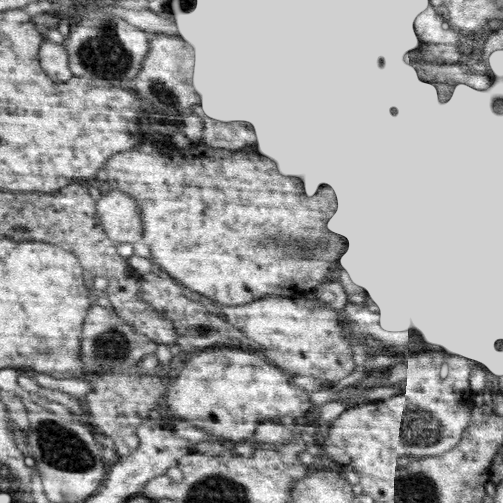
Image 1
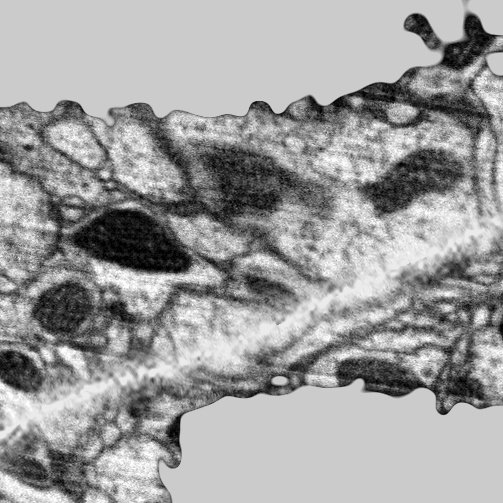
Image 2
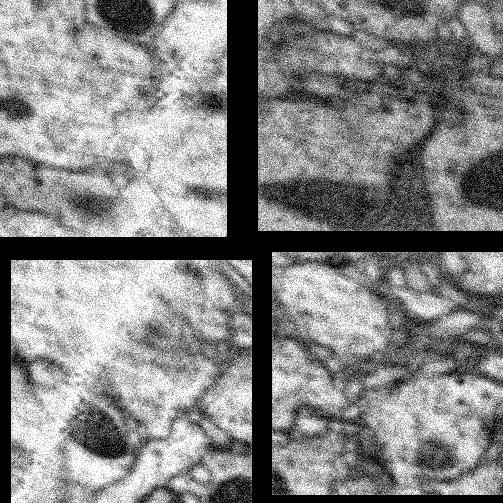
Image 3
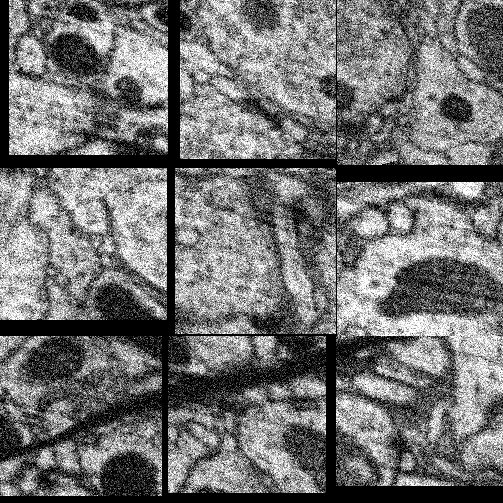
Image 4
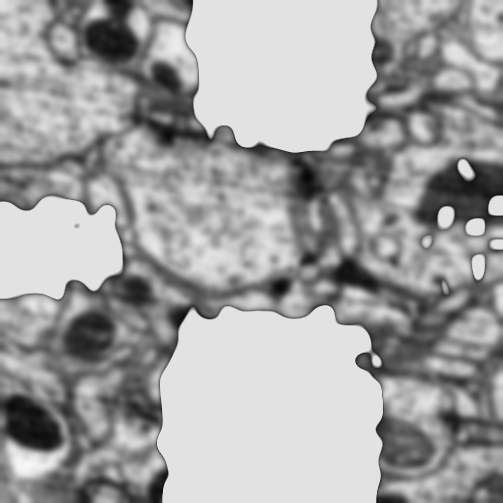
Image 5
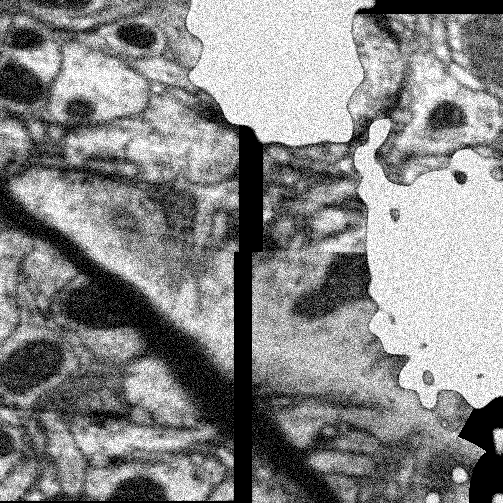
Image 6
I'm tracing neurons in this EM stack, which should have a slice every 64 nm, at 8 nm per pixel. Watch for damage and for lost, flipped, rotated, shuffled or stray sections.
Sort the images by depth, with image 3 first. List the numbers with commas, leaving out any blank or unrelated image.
3, 1, 5, 4, 6, 2

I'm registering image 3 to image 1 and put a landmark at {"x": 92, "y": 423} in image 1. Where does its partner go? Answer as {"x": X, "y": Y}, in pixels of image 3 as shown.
{"x": 124, "y": 408}

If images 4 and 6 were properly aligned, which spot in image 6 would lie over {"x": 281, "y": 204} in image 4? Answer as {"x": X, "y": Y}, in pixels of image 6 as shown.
{"x": 202, "y": 219}

